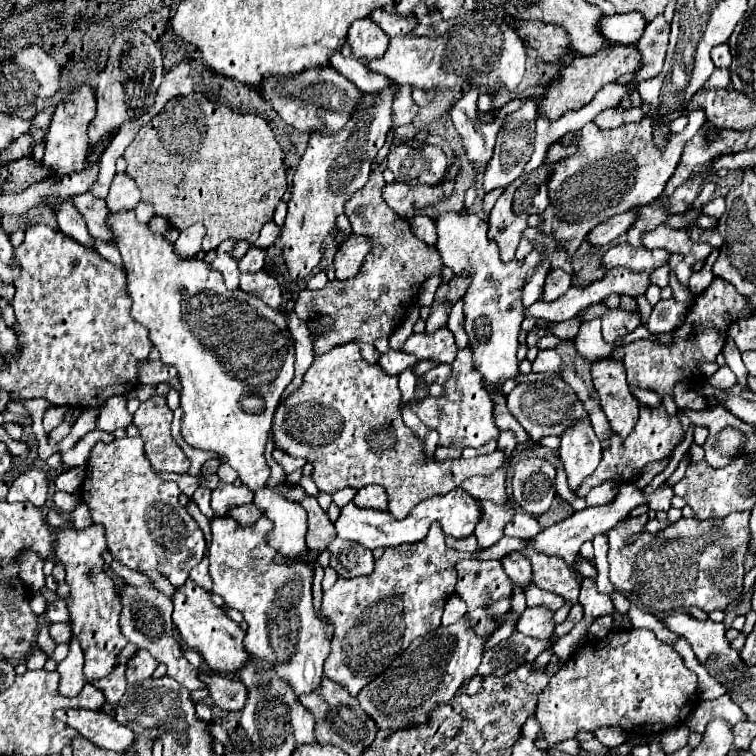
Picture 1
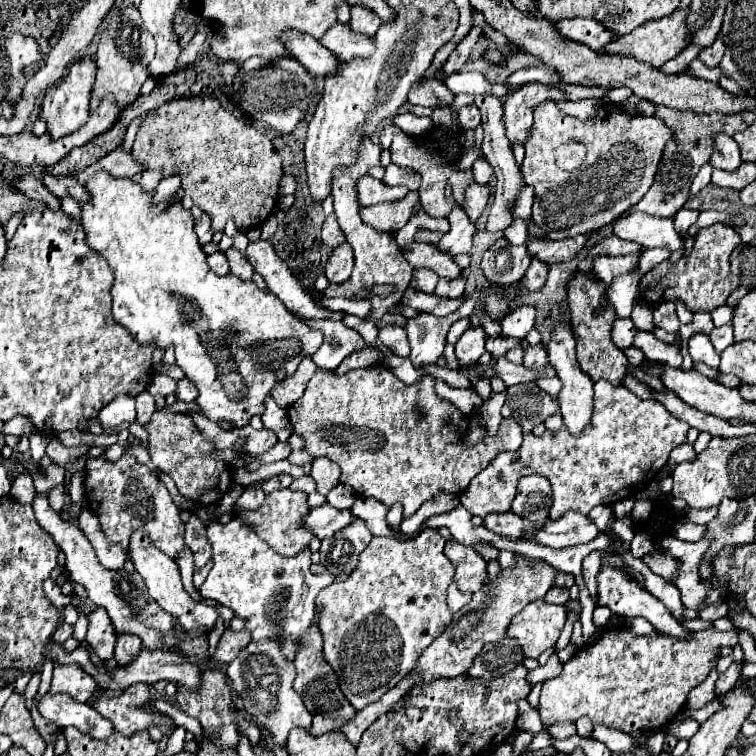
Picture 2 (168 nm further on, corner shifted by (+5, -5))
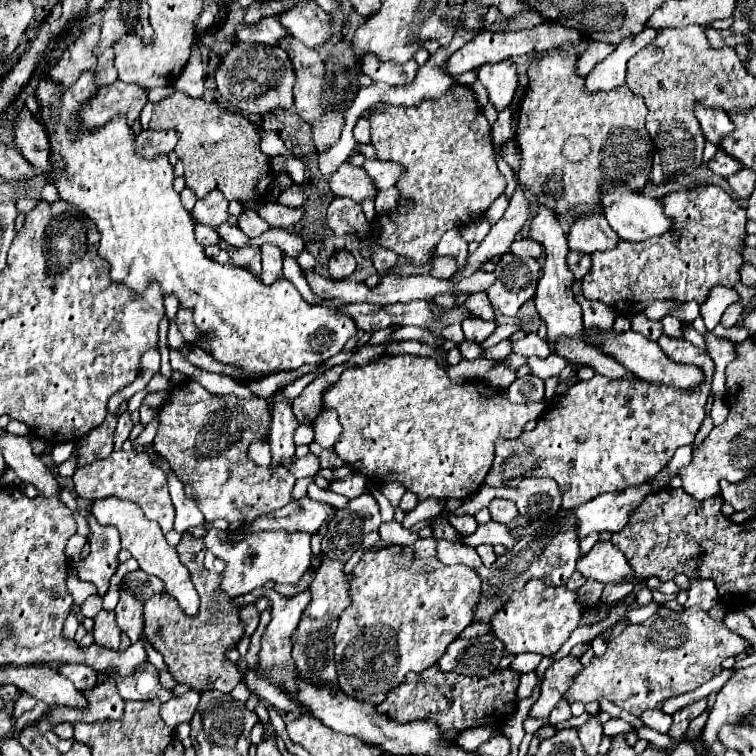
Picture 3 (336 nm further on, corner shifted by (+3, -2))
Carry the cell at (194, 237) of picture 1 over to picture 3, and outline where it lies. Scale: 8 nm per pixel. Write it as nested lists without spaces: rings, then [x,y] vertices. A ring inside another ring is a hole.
[[[215,189],[209,195],[205,195],[203,199],[199,199],[191,213],[197,219],[197,223],[217,227],[229,219],[227,207],[229,207],[229,201],[223,197],[221,191]]]

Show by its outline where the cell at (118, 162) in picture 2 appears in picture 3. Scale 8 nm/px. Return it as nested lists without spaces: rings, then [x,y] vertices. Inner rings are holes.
[[[163,129],[163,131],[141,131],[137,135],[137,147],[141,153],[157,155],[157,153],[171,153],[179,141],[179,135],[175,129]]]

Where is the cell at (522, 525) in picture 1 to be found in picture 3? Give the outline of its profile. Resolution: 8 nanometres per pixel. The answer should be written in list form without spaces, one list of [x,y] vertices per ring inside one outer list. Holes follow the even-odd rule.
[[[493,499],[489,503],[489,511],[491,511],[491,519],[499,521],[499,523],[509,523],[517,517],[515,503],[507,501],[507,499]]]

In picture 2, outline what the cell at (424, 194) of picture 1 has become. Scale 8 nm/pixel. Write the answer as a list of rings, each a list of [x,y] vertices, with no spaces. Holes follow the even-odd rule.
[[[361,178],[361,182],[357,184],[357,196],[359,196],[361,206],[373,206],[373,204],[381,204],[381,202],[403,200],[407,194],[409,194],[407,188],[387,186],[375,178]]]

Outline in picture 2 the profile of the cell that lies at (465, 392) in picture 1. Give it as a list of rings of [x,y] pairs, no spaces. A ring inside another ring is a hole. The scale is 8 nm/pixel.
[[[481,326],[467,328],[465,334],[459,338],[459,342],[455,344],[457,360],[463,366],[469,366],[469,364],[477,362],[481,358],[481,354],[485,352],[485,340],[487,340],[487,334]]]

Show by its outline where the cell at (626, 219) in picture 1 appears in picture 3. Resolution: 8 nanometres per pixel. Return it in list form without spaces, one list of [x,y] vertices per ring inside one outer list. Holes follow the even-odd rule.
[[[515,239],[515,243],[511,243],[509,253],[517,255],[517,257],[533,257],[537,259],[541,255],[541,245],[533,239]]]

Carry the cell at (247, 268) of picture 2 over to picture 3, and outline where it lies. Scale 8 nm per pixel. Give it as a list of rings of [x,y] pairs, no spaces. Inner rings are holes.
[[[197,225],[195,227],[195,239],[197,239],[197,243],[199,245],[213,245],[213,243],[219,243],[221,241],[221,237],[217,235],[217,231],[215,229],[211,229],[211,227],[201,227],[201,225]]]

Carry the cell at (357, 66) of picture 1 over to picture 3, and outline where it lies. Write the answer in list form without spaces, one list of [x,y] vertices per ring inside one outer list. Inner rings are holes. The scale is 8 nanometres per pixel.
[[[263,17],[257,23],[251,23],[251,25],[239,23],[235,27],[235,37],[237,37],[237,41],[243,41],[243,43],[275,45],[283,35],[289,35],[289,33],[287,33],[287,29],[281,27],[277,17]]]

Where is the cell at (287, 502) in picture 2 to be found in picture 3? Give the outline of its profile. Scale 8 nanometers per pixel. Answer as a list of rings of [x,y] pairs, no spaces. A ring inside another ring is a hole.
[[[189,381],[189,391],[169,393],[169,399],[161,407],[159,427],[153,445],[169,461],[171,469],[185,485],[185,493],[197,503],[207,521],[227,519],[229,523],[239,521],[241,525],[247,525],[247,521],[291,503],[291,489],[295,485],[295,477],[289,473],[289,469],[259,467],[247,455],[249,445],[253,441],[267,439],[269,429],[271,411],[267,399],[259,395],[251,395],[247,399],[239,399],[235,395],[211,395],[201,383]]]

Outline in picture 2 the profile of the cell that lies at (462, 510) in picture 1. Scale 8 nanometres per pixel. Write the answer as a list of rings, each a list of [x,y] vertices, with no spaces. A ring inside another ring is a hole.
[[[323,504],[321,508],[315,508],[309,512],[309,526],[313,526],[313,532],[317,538],[331,538],[337,530],[349,526],[355,520],[355,516],[349,510],[337,510],[331,504]]]

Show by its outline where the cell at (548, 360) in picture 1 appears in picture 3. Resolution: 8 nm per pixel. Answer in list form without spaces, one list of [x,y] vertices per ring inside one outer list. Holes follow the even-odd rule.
[[[529,333],[523,339],[519,339],[517,343],[513,343],[513,351],[523,357],[533,357],[533,355],[547,357],[551,353],[549,343],[545,339],[541,339],[537,333]]]

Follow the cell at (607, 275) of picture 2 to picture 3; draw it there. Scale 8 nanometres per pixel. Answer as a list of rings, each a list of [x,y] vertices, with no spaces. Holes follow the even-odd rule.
[[[695,185],[685,191],[669,193],[661,199],[661,207],[665,217],[673,221],[671,229],[663,235],[649,237],[645,241],[623,241],[619,239],[617,247],[611,251],[597,251],[593,253],[591,271],[583,277],[583,295],[591,301],[603,301],[605,305],[613,307],[617,315],[635,317],[653,301],[697,301],[703,303],[707,299],[707,291],[715,285],[733,287],[739,281],[739,267],[741,259],[741,243],[745,239],[745,209],[725,193],[721,187],[715,185]]]

